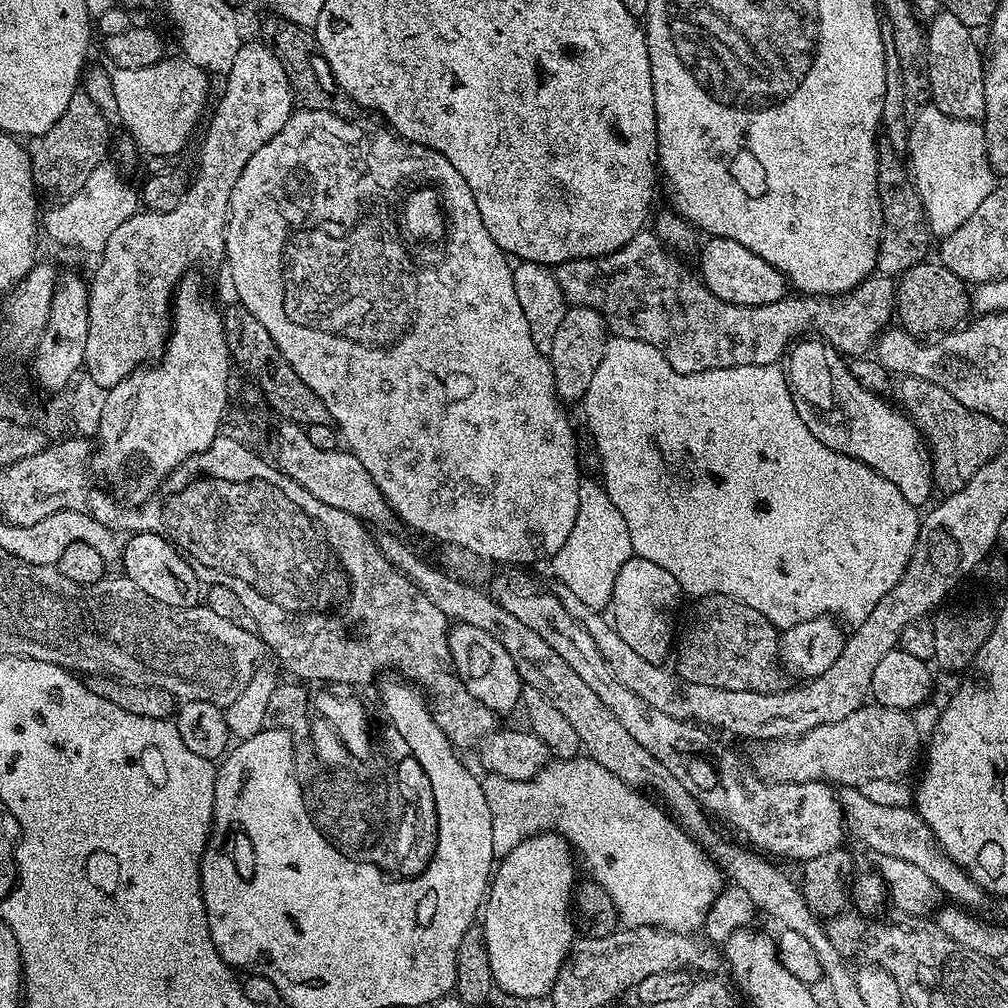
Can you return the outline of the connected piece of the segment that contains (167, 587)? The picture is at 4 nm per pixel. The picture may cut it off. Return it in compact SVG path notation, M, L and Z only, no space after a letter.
M137 532L129 537L122 544L122 572L134 582L134 586L138 586L138 590L171 608L194 608L201 603L202 581L173 544L149 532Z

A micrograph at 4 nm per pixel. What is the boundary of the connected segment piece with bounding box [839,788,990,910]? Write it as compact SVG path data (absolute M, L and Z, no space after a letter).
M844 788L839 793L840 807L844 809L844 823L847 831L852 832L872 851L876 856L893 856L902 858L904 862L911 862L930 874L930 882L944 891L949 901L960 904L961 909L976 910L987 900L990 900L989 893L978 886L972 878L966 875L952 859L940 849L940 843L934 838L934 834L926 826L920 813L907 806L886 806L874 802L867 791L860 788Z

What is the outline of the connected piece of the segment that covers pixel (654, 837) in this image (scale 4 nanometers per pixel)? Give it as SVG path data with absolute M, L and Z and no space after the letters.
M589 758L557 759L547 763L529 780L512 781L488 774L480 780L480 785L486 794L486 806L490 806L494 857L502 858L510 854L528 836L555 832L572 845L583 871L585 868L591 879L600 884L610 898L614 898L621 925L629 928L662 928L665 932L689 934L703 929L710 906L714 906L714 900L726 884L721 869L659 803L651 804L644 797L647 795L622 782L605 766Z

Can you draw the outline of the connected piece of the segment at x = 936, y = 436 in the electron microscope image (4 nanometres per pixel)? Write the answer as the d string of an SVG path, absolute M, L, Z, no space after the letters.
M906 376L899 382L901 384L898 404L907 415L912 417L912 423L920 430L932 462L933 485L937 489L944 488L945 493L957 492L966 482L970 482L974 473L982 466L986 466L986 462L990 462L990 458L994 458L996 451L1006 443L1005 425L998 423L997 420L986 414L978 414L974 410L962 406L962 402L958 402L958 398L946 394L946 390L942 390L942 386L934 386L934 382L926 382L926 378Z

